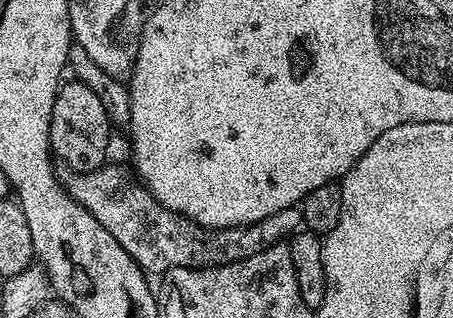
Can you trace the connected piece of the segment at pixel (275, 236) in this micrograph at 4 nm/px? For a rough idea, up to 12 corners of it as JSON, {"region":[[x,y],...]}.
{"region":[[127,167],[56,177],[146,274],[242,262],[301,231],[299,207],[204,228]]}

